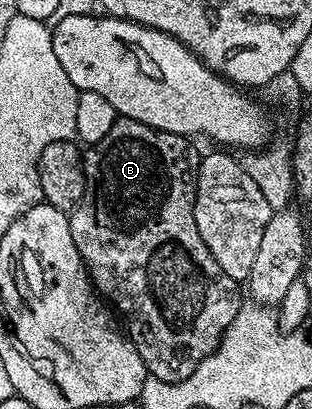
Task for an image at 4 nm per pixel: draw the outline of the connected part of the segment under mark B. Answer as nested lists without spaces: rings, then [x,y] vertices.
[[[116,118],[113,129],[86,148],[85,193],[69,215],[73,245],[77,245],[96,292],[127,318],[126,334],[141,353],[148,376],[166,383],[180,383],[190,377],[197,365],[217,350],[241,310],[240,284],[213,261],[209,245],[197,233],[195,186],[201,155],[191,143],[194,142],[188,136],[165,133],[141,125],[141,121]]]

